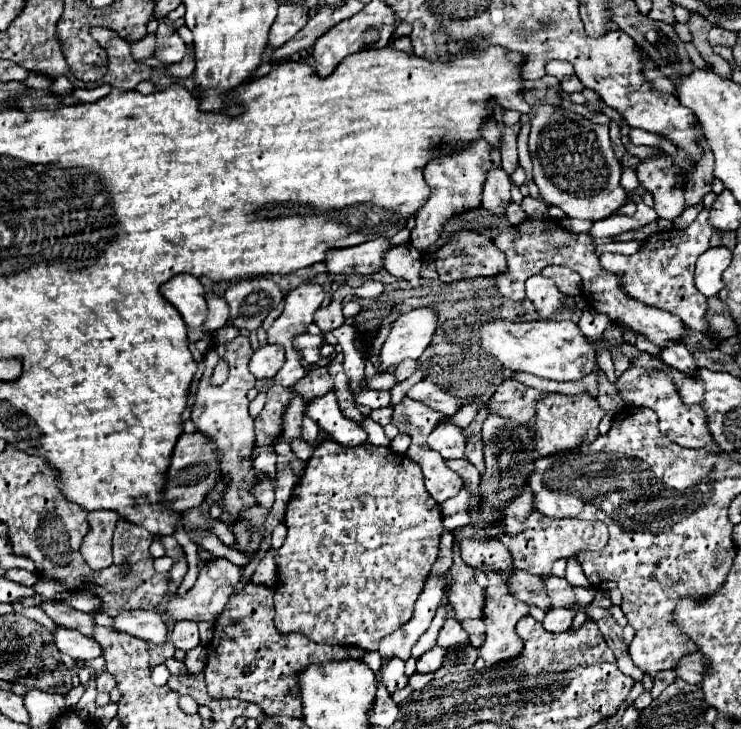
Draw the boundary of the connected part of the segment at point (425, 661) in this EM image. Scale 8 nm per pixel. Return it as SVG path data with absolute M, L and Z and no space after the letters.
M434 647L434 649L430 649L428 653L424 653L424 655L418 659L416 671L418 671L418 673L434 673L436 669L440 669L440 667L444 665L444 657L446 657L446 649Z

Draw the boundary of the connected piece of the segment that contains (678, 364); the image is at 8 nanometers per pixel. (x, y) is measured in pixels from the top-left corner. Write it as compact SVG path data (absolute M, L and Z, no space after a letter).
M672 343L668 345L668 349L662 349L662 361L674 369L678 369L680 373L688 373L688 377L696 377L698 375L698 365L692 357L692 353L682 345L682 343Z

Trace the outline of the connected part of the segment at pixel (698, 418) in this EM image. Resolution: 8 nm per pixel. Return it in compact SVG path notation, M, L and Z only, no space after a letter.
M632 365L628 371L624 371L624 375L618 377L616 387L620 389L620 395L624 397L626 405L640 405L640 407L654 409L660 419L660 431L666 437L670 437L672 441L676 441L678 445L688 447L688 449L706 449L712 453L722 453L722 449L716 445L716 441L708 429L708 417L706 417L704 409L700 405L688 407L682 401L672 377L668 373L664 373L662 369L646 371L642 367Z

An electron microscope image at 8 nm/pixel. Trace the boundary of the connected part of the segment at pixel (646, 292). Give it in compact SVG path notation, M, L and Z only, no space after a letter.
M702 209L696 221L684 231L680 229L658 231L650 235L640 245L640 249L632 255L602 253L600 265L606 271L616 273L620 277L620 287L624 289L628 297L644 305L658 307L658 309L678 315L684 321L684 325L692 331L708 333L710 325L704 319L708 313L708 299L694 285L694 265L696 265L696 259L704 251L708 251L710 237L712 237L712 227L708 225L708 209Z

